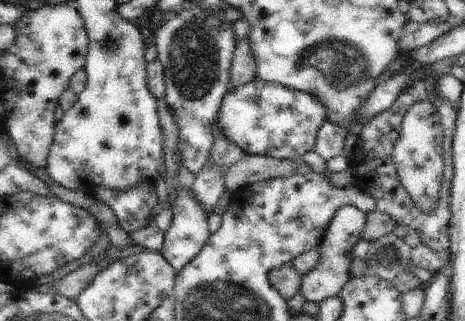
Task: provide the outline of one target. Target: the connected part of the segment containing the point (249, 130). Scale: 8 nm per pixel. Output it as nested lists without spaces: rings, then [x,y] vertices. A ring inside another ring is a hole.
[[[253,79],[246,85],[227,91],[212,135],[222,135],[245,154],[276,159],[295,159],[312,150],[321,125],[326,121],[324,104],[316,96],[274,82]]]

